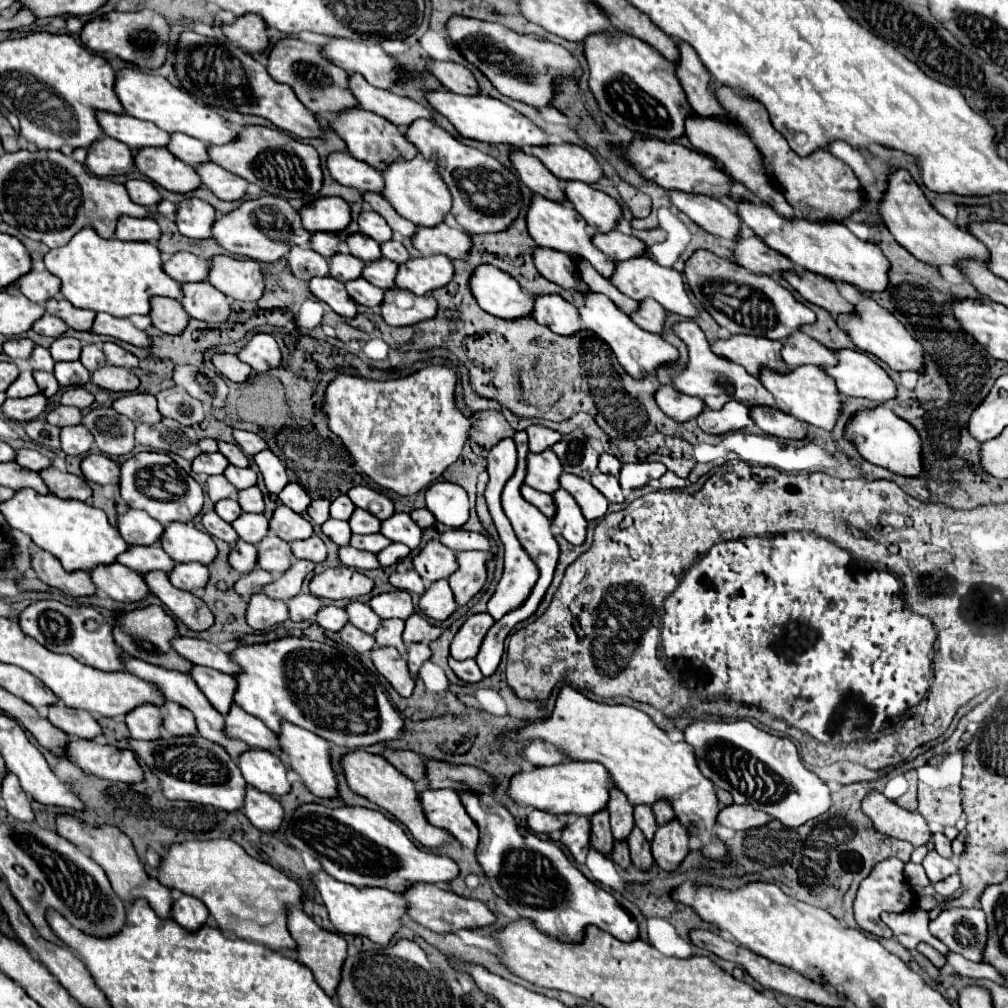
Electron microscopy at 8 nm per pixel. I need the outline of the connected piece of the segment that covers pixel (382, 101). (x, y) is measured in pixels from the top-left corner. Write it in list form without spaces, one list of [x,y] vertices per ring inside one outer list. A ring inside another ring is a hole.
[[[349,73],[349,89],[353,89],[353,97],[361,109],[373,111],[385,119],[389,119],[397,127],[409,127],[415,119],[431,119],[431,111],[421,103],[395,95],[387,89],[377,89],[365,81],[359,73]]]

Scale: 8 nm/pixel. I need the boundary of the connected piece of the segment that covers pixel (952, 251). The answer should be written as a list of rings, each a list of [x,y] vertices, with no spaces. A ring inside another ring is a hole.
[[[895,169],[889,173],[887,189],[879,199],[879,215],[897,243],[901,243],[909,253],[929,265],[955,265],[957,261],[971,257],[977,261],[987,261],[989,251],[981,245],[969,231],[953,225],[941,213],[937,213],[925,199],[921,187],[913,181],[907,169]]]

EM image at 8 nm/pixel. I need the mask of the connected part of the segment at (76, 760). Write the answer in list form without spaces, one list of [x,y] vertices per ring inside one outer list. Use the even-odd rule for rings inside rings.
[[[69,737],[69,749],[65,749],[65,753],[75,767],[101,779],[135,783],[143,777],[131,749],[99,745],[95,741],[77,741],[77,737]]]

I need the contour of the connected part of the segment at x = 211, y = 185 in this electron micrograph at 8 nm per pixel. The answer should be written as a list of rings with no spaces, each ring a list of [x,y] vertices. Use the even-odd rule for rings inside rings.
[[[209,161],[201,163],[201,165],[195,167],[195,171],[201,177],[201,183],[223,201],[241,199],[247,191],[247,181],[245,179],[221,169],[215,163],[209,163]]]

